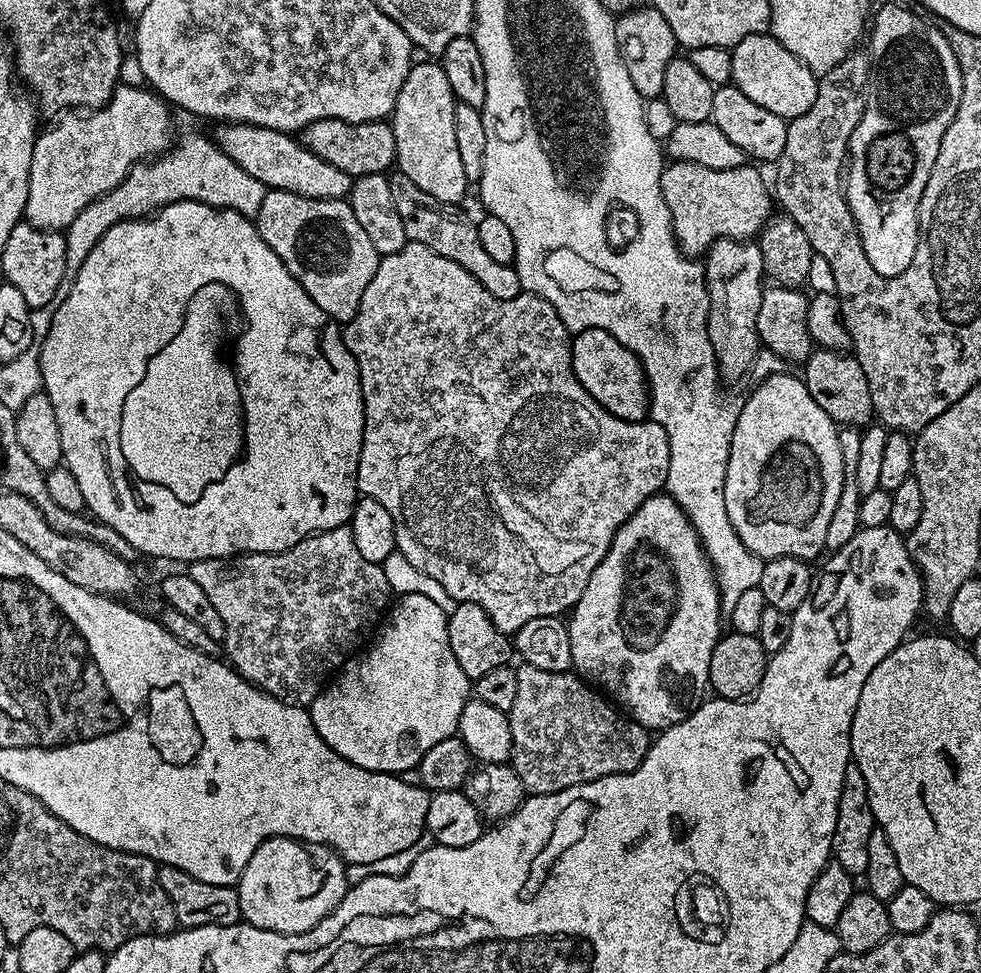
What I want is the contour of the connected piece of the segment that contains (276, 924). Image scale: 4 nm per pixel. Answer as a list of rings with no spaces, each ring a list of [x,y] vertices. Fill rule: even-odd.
[[[271,836],[256,847],[254,854],[250,854],[250,862],[240,871],[234,887],[243,923],[278,934],[302,934],[329,916],[338,902],[342,902],[350,886],[346,882],[345,861],[328,845],[309,844],[290,836]]]

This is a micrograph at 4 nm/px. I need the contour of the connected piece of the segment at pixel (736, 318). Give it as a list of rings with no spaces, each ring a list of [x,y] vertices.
[[[716,240],[708,247],[702,260],[704,266],[704,285],[708,291],[708,337],[710,346],[716,351],[716,369],[720,371],[721,381],[725,385],[736,384],[747,372],[756,366],[756,358],[762,351],[760,335],[756,329],[758,310],[762,310],[762,294],[766,277],[762,250],[759,243],[747,240]]]

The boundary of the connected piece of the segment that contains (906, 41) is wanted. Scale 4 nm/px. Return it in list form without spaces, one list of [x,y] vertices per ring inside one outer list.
[[[884,4],[879,8],[880,5],[875,9],[870,24],[870,56],[874,61],[870,95],[862,118],[848,139],[846,175],[842,183],[844,197],[854,214],[856,229],[862,238],[862,250],[866,250],[866,258],[870,258],[870,266],[874,266],[878,274],[894,278],[902,274],[910,262],[914,262],[920,241],[926,182],[930,182],[930,174],[942,146],[942,134],[946,134],[946,126],[950,126],[958,114],[962,98],[962,70],[954,50],[950,50],[950,42],[946,42],[944,35],[931,22],[923,20],[919,11],[911,12],[900,4]]]

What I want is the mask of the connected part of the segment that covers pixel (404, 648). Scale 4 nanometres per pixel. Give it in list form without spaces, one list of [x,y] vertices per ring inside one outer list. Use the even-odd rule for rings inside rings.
[[[422,594],[399,597],[387,609],[371,640],[363,651],[348,659],[316,695],[310,705],[312,721],[326,746],[354,762],[354,766],[375,772],[408,774],[419,765],[426,750],[457,735],[464,704],[470,699],[470,681],[462,666],[458,666],[454,650],[450,650],[448,613]]]

